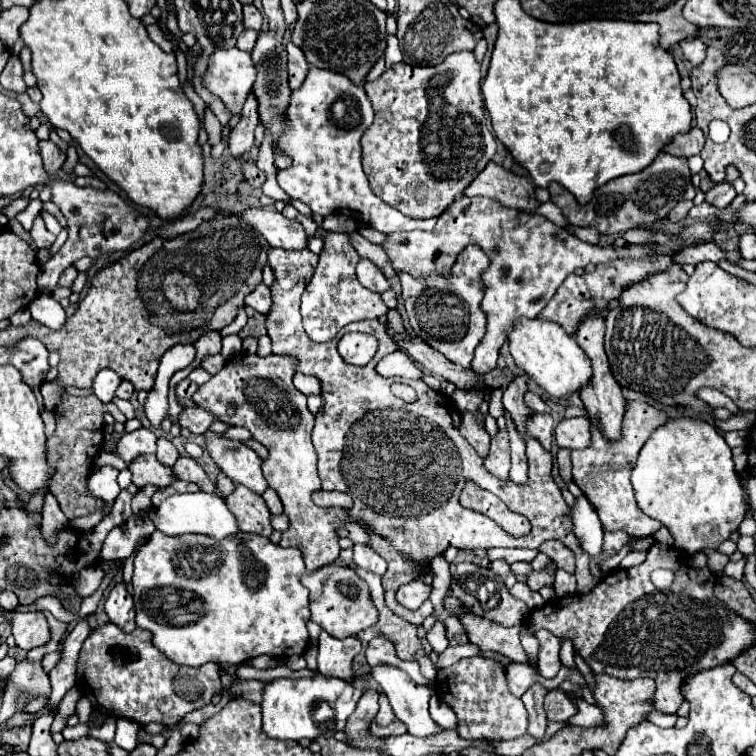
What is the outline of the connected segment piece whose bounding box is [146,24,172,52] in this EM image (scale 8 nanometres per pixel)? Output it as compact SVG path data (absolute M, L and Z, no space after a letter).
M150 24L150 26L146 26L146 30L148 30L148 34L150 34L150 38L164 50L164 52L172 52L172 44L164 38L164 32L156 26L156 24Z

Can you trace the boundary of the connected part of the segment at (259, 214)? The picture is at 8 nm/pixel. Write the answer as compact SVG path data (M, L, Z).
M248 208L242 212L242 220L246 220L256 232L260 232L270 246L284 250L302 250L306 248L308 234L296 220L288 220L276 210L270 208Z

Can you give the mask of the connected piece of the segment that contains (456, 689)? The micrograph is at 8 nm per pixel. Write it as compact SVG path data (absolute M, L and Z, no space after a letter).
M464 658L454 666L438 670L436 692L458 716L458 734L488 740L514 740L526 734L528 714L520 698L512 696L504 668L490 658Z

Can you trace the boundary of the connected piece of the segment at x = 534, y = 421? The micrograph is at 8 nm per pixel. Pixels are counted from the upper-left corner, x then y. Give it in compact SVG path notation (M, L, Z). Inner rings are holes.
M534 412L530 416L530 422L526 422L526 436L536 438L544 450L552 448L552 416L550 414L538 414Z

